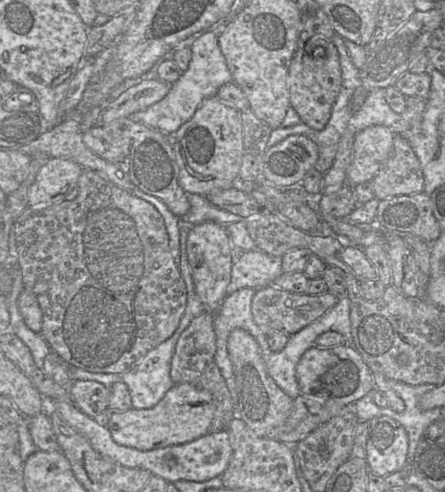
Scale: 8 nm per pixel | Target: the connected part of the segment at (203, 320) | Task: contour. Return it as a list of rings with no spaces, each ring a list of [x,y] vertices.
[[[205,311],[195,317],[178,338],[171,360],[172,381],[194,384],[214,361],[216,348],[213,314]]]

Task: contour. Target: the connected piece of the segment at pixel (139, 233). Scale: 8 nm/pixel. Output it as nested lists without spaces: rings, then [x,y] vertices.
[[[83,169],[76,188],[78,194],[73,200],[59,202],[41,209],[27,208],[14,222],[12,228],[14,229],[23,288],[31,290],[38,300],[43,314],[43,326],[40,334],[49,345],[51,352],[65,363],[89,372],[122,374],[175,333],[187,306],[186,282],[181,275],[180,266],[171,252],[165,221],[154,205],[103,179],[90,169]]]

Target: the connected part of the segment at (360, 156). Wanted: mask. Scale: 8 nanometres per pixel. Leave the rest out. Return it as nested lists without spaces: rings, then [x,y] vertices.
[[[373,125],[356,134],[347,168],[347,185],[370,182],[393,152],[396,132],[384,125]]]

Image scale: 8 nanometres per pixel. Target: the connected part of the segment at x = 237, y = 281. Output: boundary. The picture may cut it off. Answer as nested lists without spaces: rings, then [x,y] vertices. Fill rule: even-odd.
[[[235,249],[235,262],[227,293],[231,294],[241,288],[261,289],[270,286],[282,274],[281,256],[268,255],[257,249],[247,252]]]

